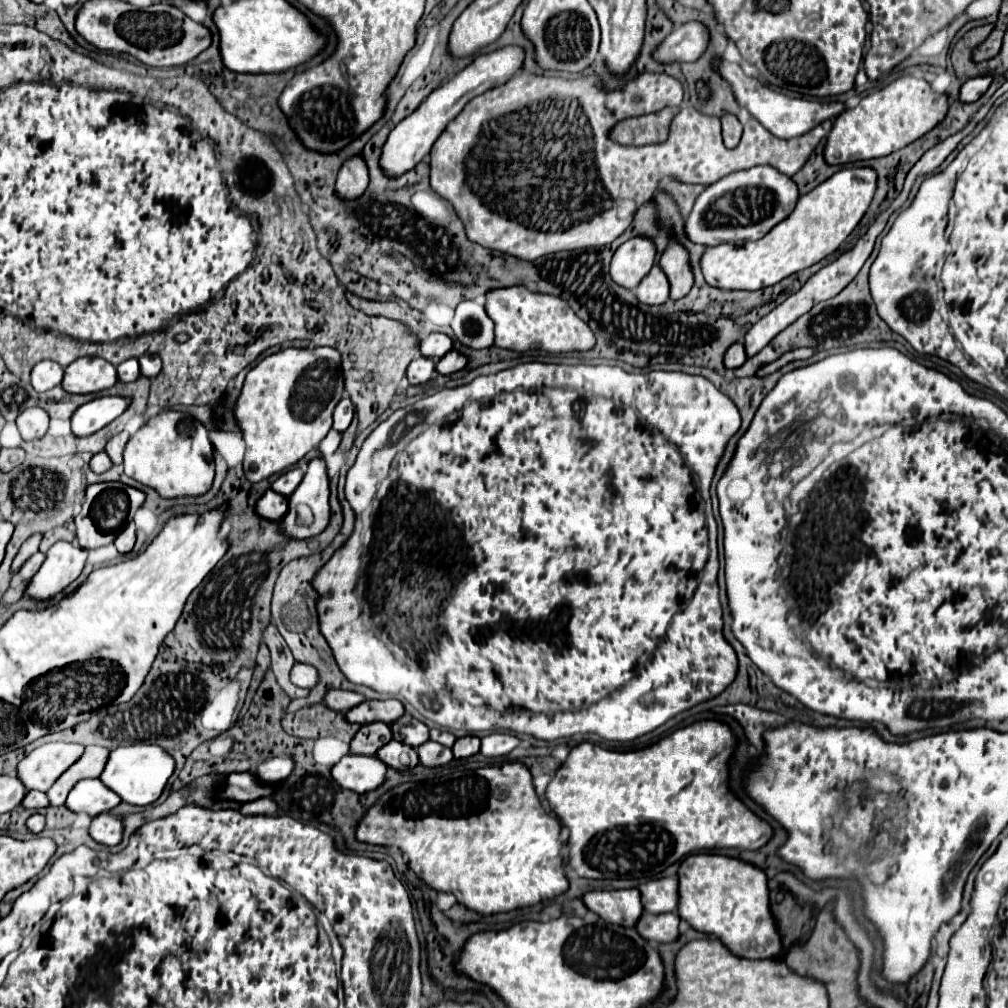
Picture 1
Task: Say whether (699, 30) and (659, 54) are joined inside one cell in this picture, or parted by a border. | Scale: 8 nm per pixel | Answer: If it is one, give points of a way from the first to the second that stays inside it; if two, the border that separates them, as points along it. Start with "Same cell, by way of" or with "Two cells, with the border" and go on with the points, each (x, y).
Same cell, by way of (674, 38)

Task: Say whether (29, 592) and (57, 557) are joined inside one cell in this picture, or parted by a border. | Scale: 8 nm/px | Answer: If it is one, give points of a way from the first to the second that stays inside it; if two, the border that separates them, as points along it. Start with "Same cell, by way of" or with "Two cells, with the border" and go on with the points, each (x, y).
Same cell, by way of (50, 578)

